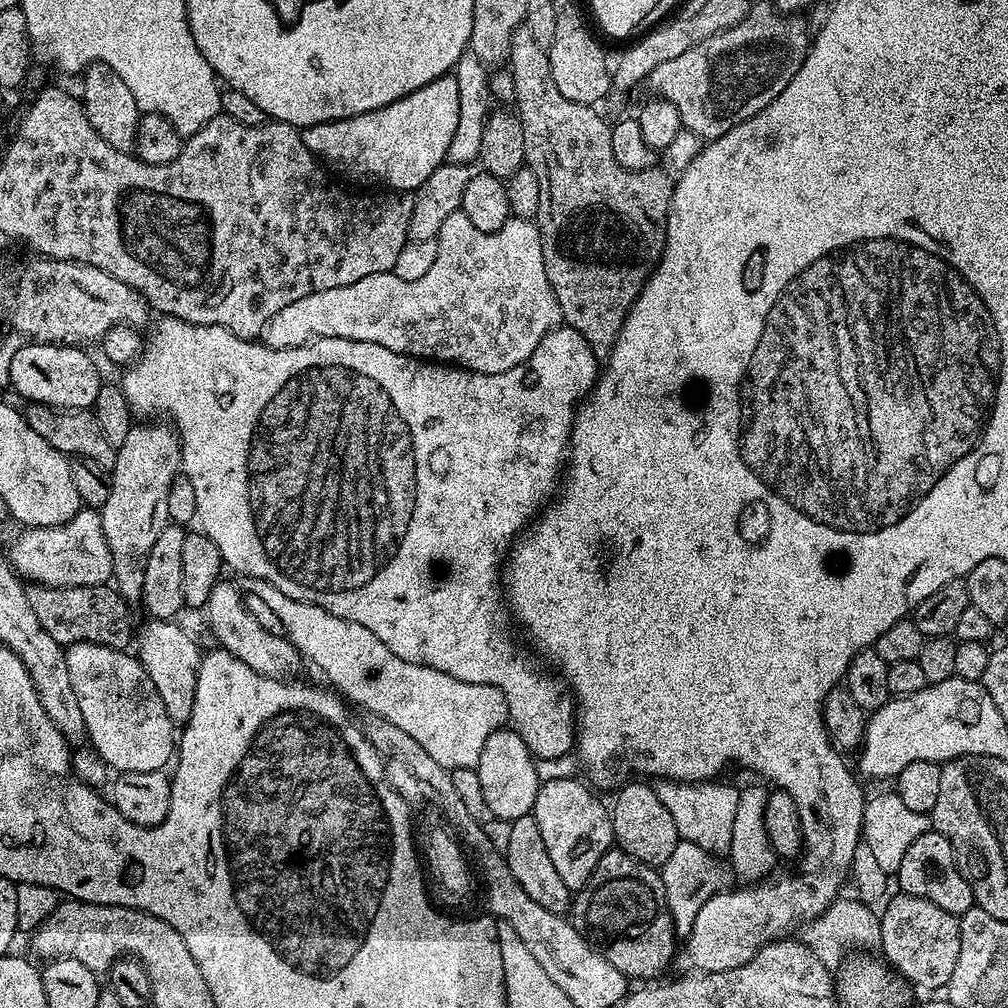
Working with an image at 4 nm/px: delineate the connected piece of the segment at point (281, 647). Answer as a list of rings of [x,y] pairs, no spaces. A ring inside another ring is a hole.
[[[218,582],[214,590],[210,590],[208,602],[204,605],[203,615],[208,615],[208,624],[212,627],[212,636],[219,647],[227,652],[233,652],[238,659],[246,662],[250,670],[263,676],[287,677],[287,672],[296,672],[302,665],[302,657],[296,647],[284,636],[270,634],[264,627],[258,626],[258,621],[248,613],[242,599],[241,589],[232,584]]]

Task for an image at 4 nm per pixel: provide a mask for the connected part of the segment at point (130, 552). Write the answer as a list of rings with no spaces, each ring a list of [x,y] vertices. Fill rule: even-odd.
[[[164,422],[133,423],[126,442],[116,450],[116,461],[110,469],[110,494],[98,511],[106,546],[110,546],[114,587],[128,602],[143,597],[146,558],[150,558],[158,534],[170,523],[166,498],[170,498],[172,479],[181,468],[180,437]]]

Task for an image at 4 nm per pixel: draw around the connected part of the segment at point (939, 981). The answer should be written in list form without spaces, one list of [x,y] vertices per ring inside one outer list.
[[[905,892],[896,894],[893,900],[892,898],[893,896],[883,905],[884,912],[882,910],[879,913],[881,938],[878,948],[879,951],[884,951],[883,959],[899,972],[909,985],[917,989],[918,987],[947,989],[950,978],[954,974],[954,966],[958,963],[958,950],[962,950],[960,917],[942,910],[942,906],[934,906],[934,902],[926,902],[926,898],[918,898]]]

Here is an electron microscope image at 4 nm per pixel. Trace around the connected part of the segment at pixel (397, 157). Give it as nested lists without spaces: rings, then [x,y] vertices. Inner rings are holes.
[[[455,75],[439,76],[426,86],[366,114],[351,116],[345,120],[331,120],[315,124],[300,132],[302,142],[333,173],[341,172],[348,180],[365,180],[368,186],[383,186],[388,190],[412,192],[420,188],[434,170],[438,170],[448,160],[450,144],[458,129],[459,92]]]

